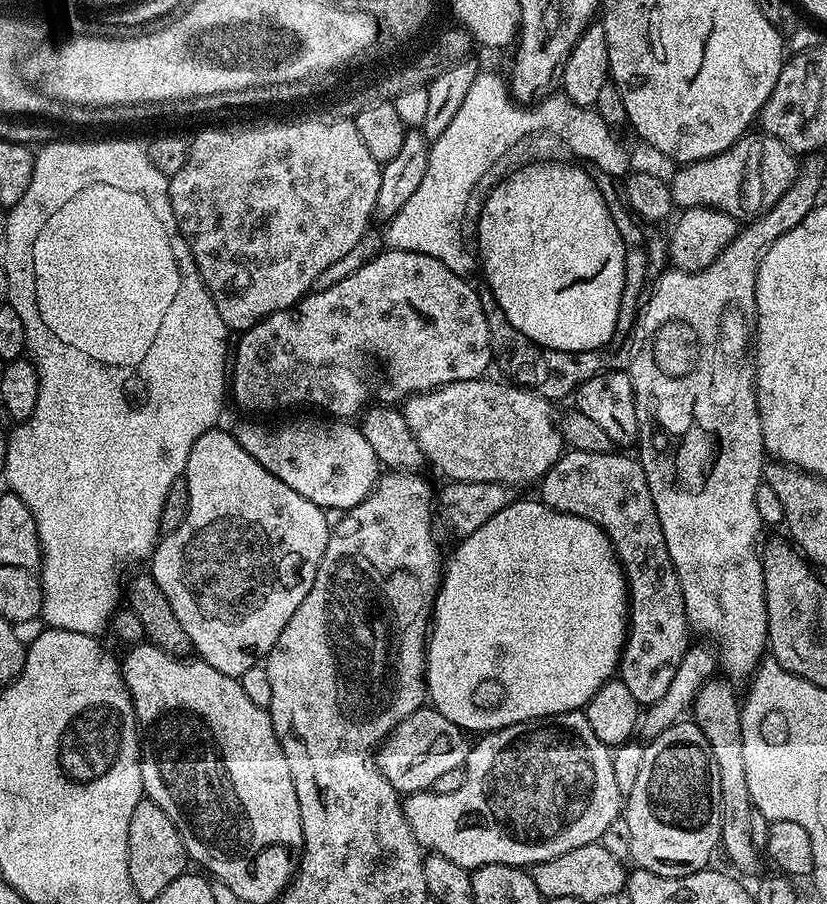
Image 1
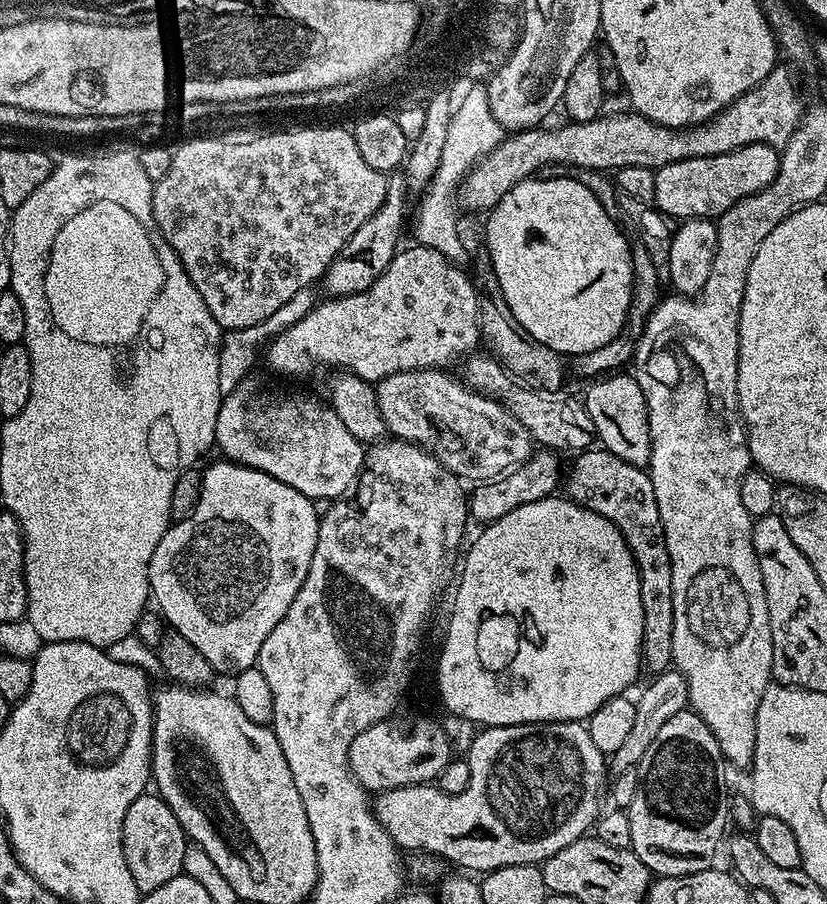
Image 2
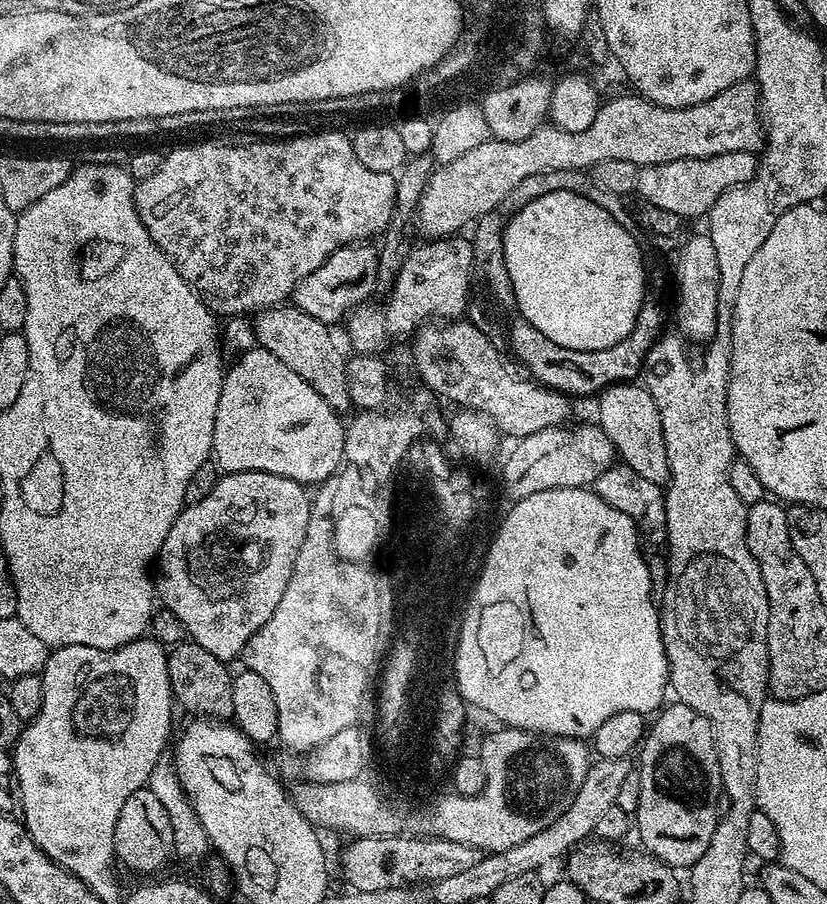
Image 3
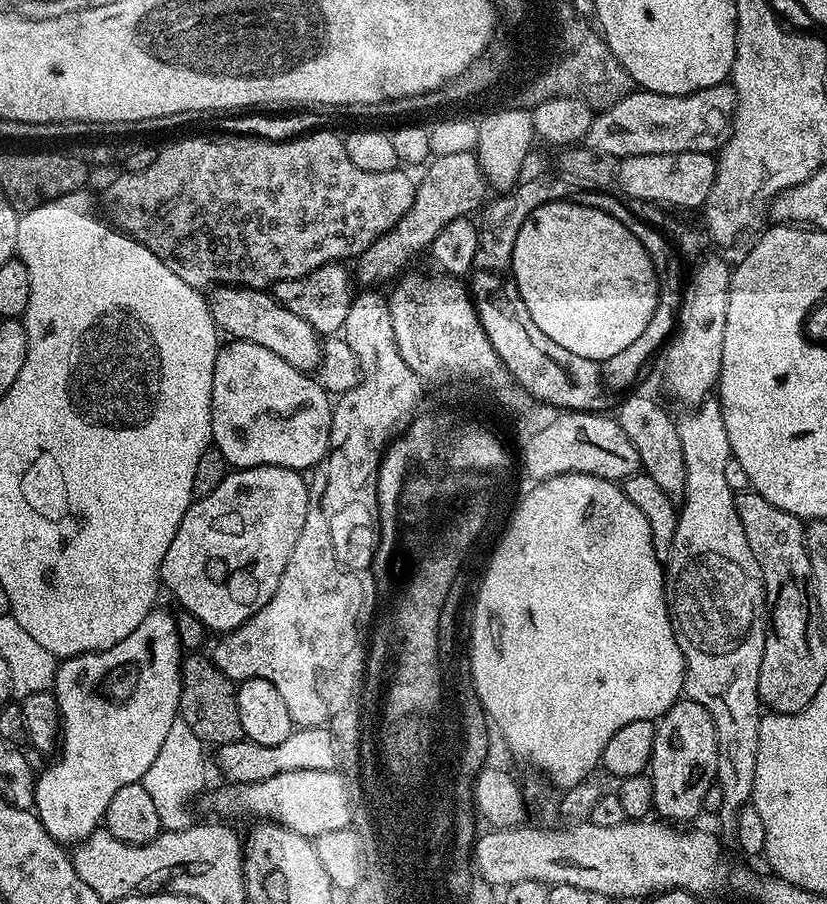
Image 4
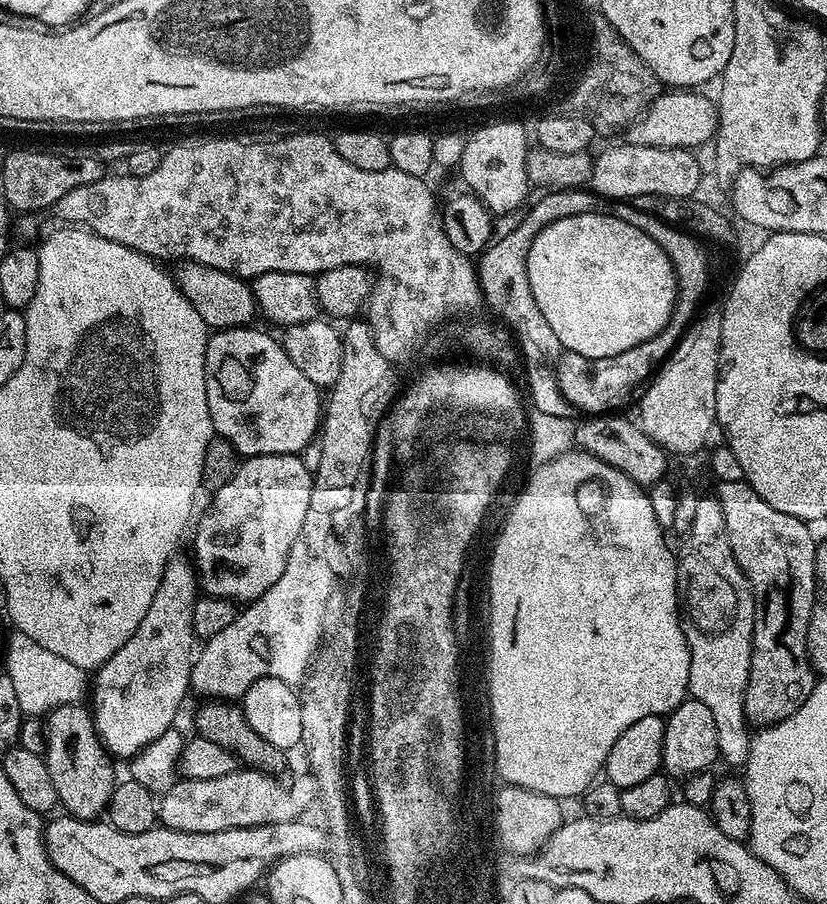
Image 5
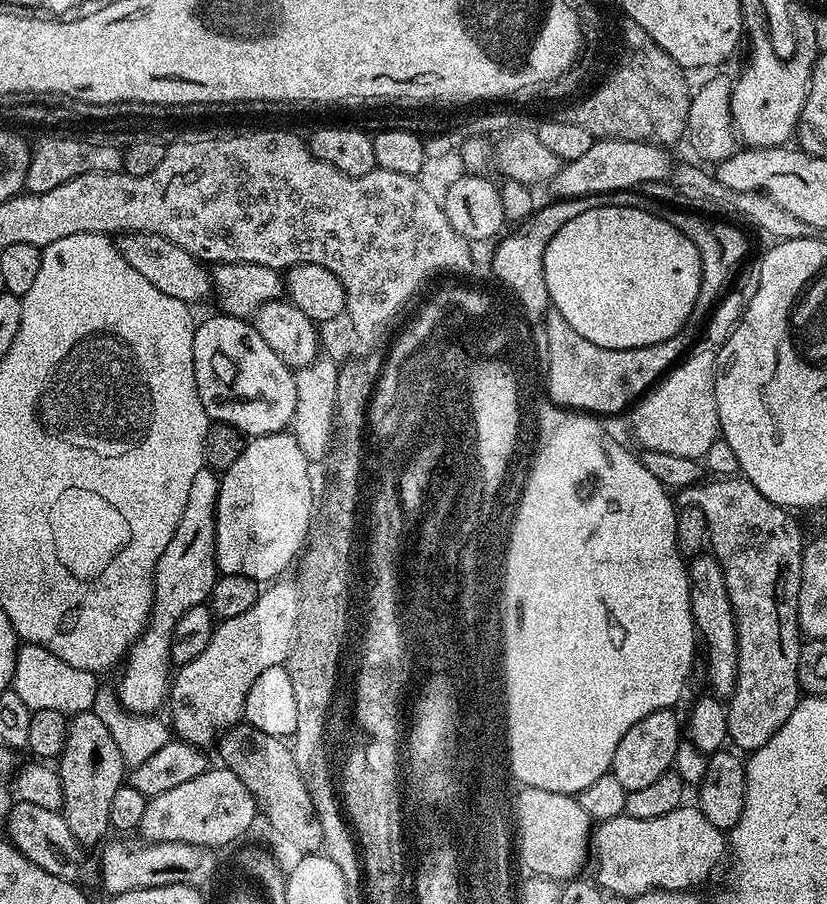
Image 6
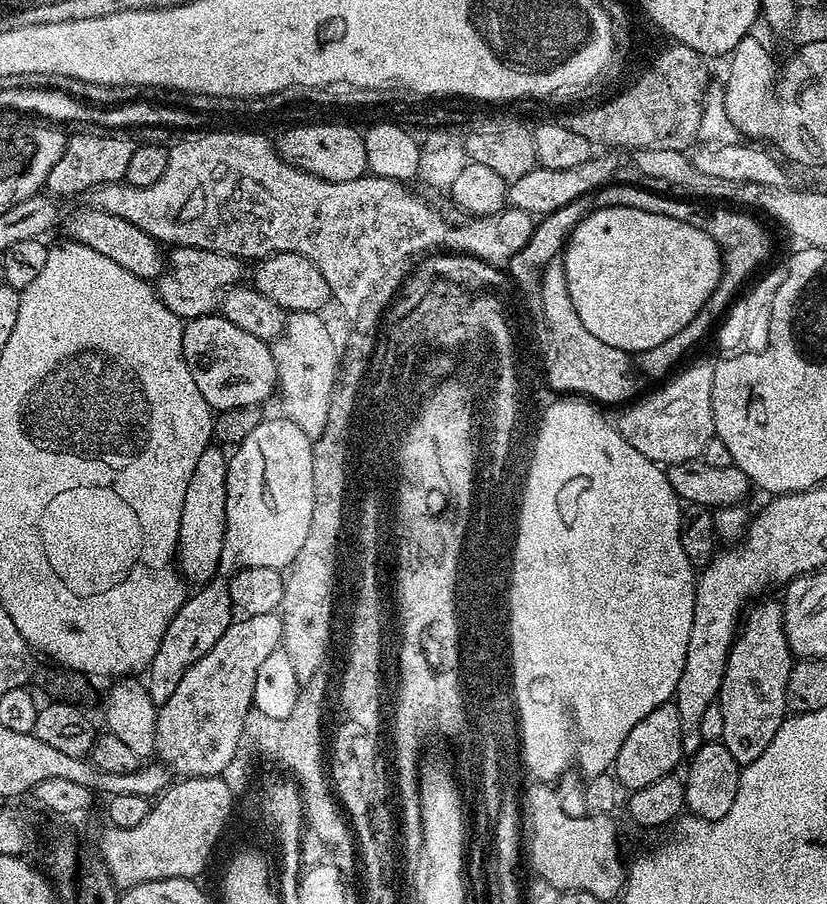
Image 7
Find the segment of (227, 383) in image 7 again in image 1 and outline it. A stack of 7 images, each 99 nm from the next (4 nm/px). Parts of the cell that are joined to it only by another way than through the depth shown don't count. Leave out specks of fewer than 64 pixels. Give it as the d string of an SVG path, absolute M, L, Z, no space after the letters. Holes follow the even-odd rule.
M292 420L289 424L280 424L277 428L267 428L264 424L244 424L240 429L235 429L234 435L237 442L274 478L286 482L290 490L302 494L319 508L349 509L358 506L373 492L377 481L382 475L382 465L376 459L370 442L360 432L355 423L343 424L340 420Z

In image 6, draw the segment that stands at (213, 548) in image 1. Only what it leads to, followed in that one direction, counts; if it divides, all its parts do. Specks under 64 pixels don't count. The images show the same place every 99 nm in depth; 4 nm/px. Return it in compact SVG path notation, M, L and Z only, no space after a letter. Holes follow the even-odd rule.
M285 430L265 436L253 436L245 443L242 454L238 454L238 462L234 462L234 466L230 466L220 476L220 493L218 494L218 506L216 507L216 566L223 575L245 576L257 582L272 582L287 573L284 571L291 566L292 559L295 561L301 555L313 525L314 496L312 500L312 476L308 473L308 469L310 469L310 463L291 431Z

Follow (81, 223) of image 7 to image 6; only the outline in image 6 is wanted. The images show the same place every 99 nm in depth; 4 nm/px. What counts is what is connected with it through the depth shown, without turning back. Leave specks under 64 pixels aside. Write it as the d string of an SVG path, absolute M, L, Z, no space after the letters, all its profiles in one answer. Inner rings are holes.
M125 232L115 241L115 246L122 258L126 258L126 262L130 262L130 266L150 282L150 286L158 286L162 294L170 294L170 298L178 298L189 306L197 306L207 296L209 299L213 295L211 271L196 257L182 250L182 246L174 246L174 242L158 234Z

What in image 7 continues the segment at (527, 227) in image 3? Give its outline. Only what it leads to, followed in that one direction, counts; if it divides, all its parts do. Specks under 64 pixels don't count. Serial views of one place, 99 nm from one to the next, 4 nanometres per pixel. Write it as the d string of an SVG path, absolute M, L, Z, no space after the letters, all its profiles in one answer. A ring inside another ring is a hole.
M626 206L597 209L576 224L576 228L573 229L562 249L562 265L566 296L574 306L578 318L582 318L582 326L586 326L586 330L590 330L590 334L594 334L594 338L602 338L602 342L606 342L606 346L614 346L617 352L629 354L639 354L654 346L662 346L662 342L666 342L666 338L674 338L674 334L678 334L678 330L682 330L682 326L686 326L690 322L690 318L694 318L698 314L698 310L702 310L702 306L708 301L710 294L714 294L720 281L720 273L724 271L719 246L714 242L714 238L710 238L710 234L706 234L698 226L690 226L686 222L666 218L662 214L650 214L646 210Z

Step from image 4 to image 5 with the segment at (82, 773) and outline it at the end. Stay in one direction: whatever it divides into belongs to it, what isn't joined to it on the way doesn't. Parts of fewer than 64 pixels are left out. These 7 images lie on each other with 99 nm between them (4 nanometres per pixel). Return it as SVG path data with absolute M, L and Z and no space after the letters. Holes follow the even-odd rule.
M180 554L173 555L164 568L162 582L158 586L158 594L154 594L154 602L150 602L150 610L146 610L146 618L138 622L138 630L100 668L95 669L96 685L90 688L90 711L92 721L98 730L100 740L113 757L131 758L143 750L154 738L158 738L177 723L176 715L184 704L184 695L189 695L192 682L192 662L194 659L194 637L192 635L192 619L194 618L194 602L201 595L200 581L191 559L183 560Z

